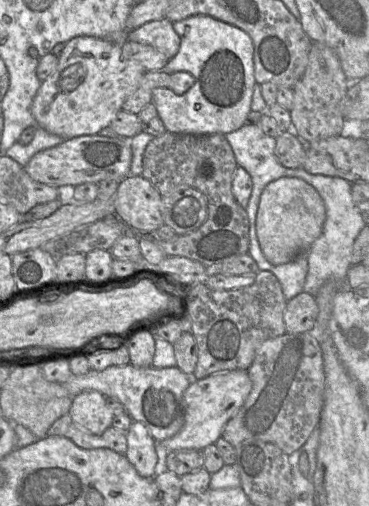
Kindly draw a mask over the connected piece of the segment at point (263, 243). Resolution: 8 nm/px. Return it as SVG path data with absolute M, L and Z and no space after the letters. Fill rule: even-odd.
M281 177L270 182L261 194L256 217L256 233L264 256L273 265L283 265L305 255L322 234L325 220L323 199L303 179Z

